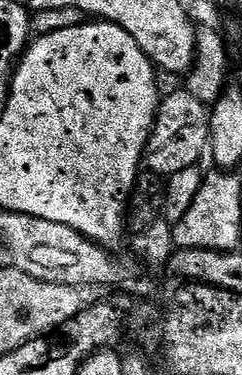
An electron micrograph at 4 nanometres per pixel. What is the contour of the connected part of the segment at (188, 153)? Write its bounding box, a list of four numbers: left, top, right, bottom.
[143,90,210,178]

